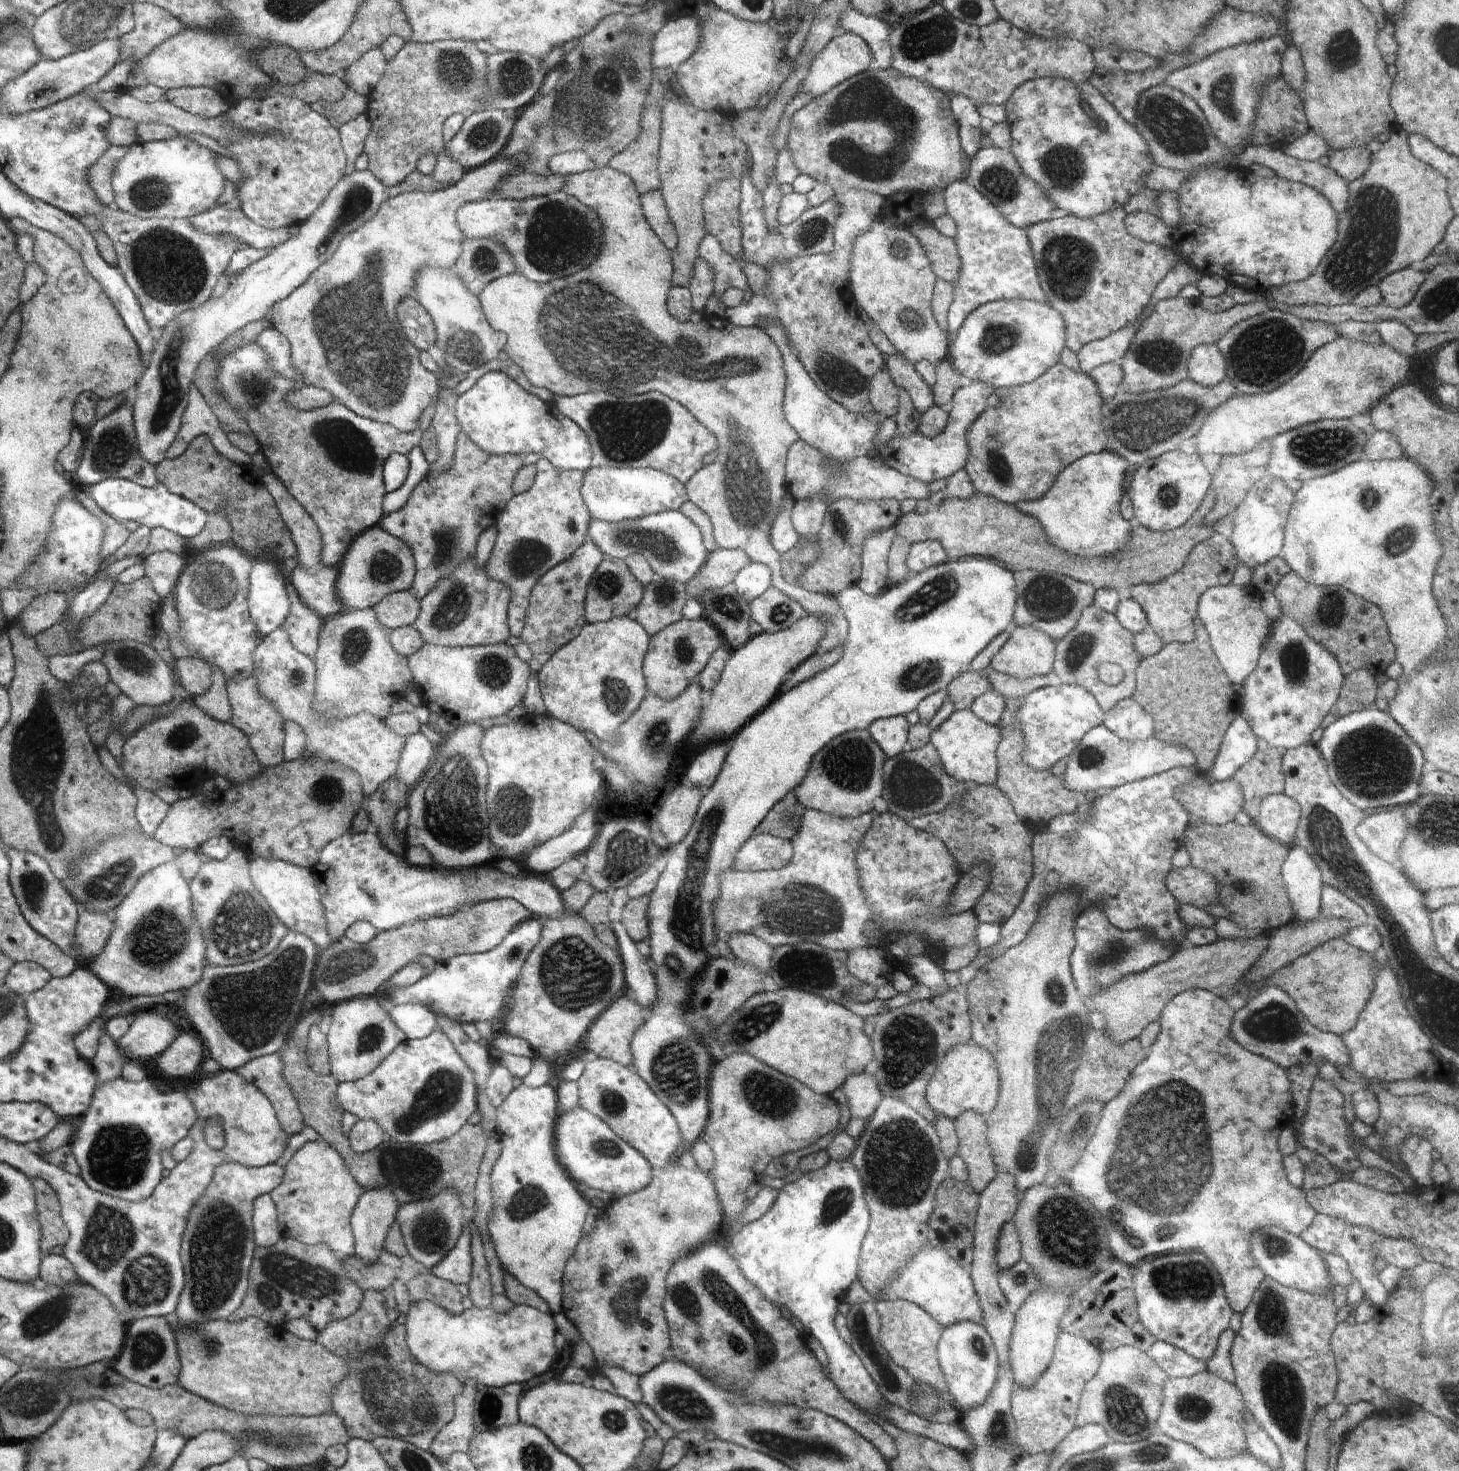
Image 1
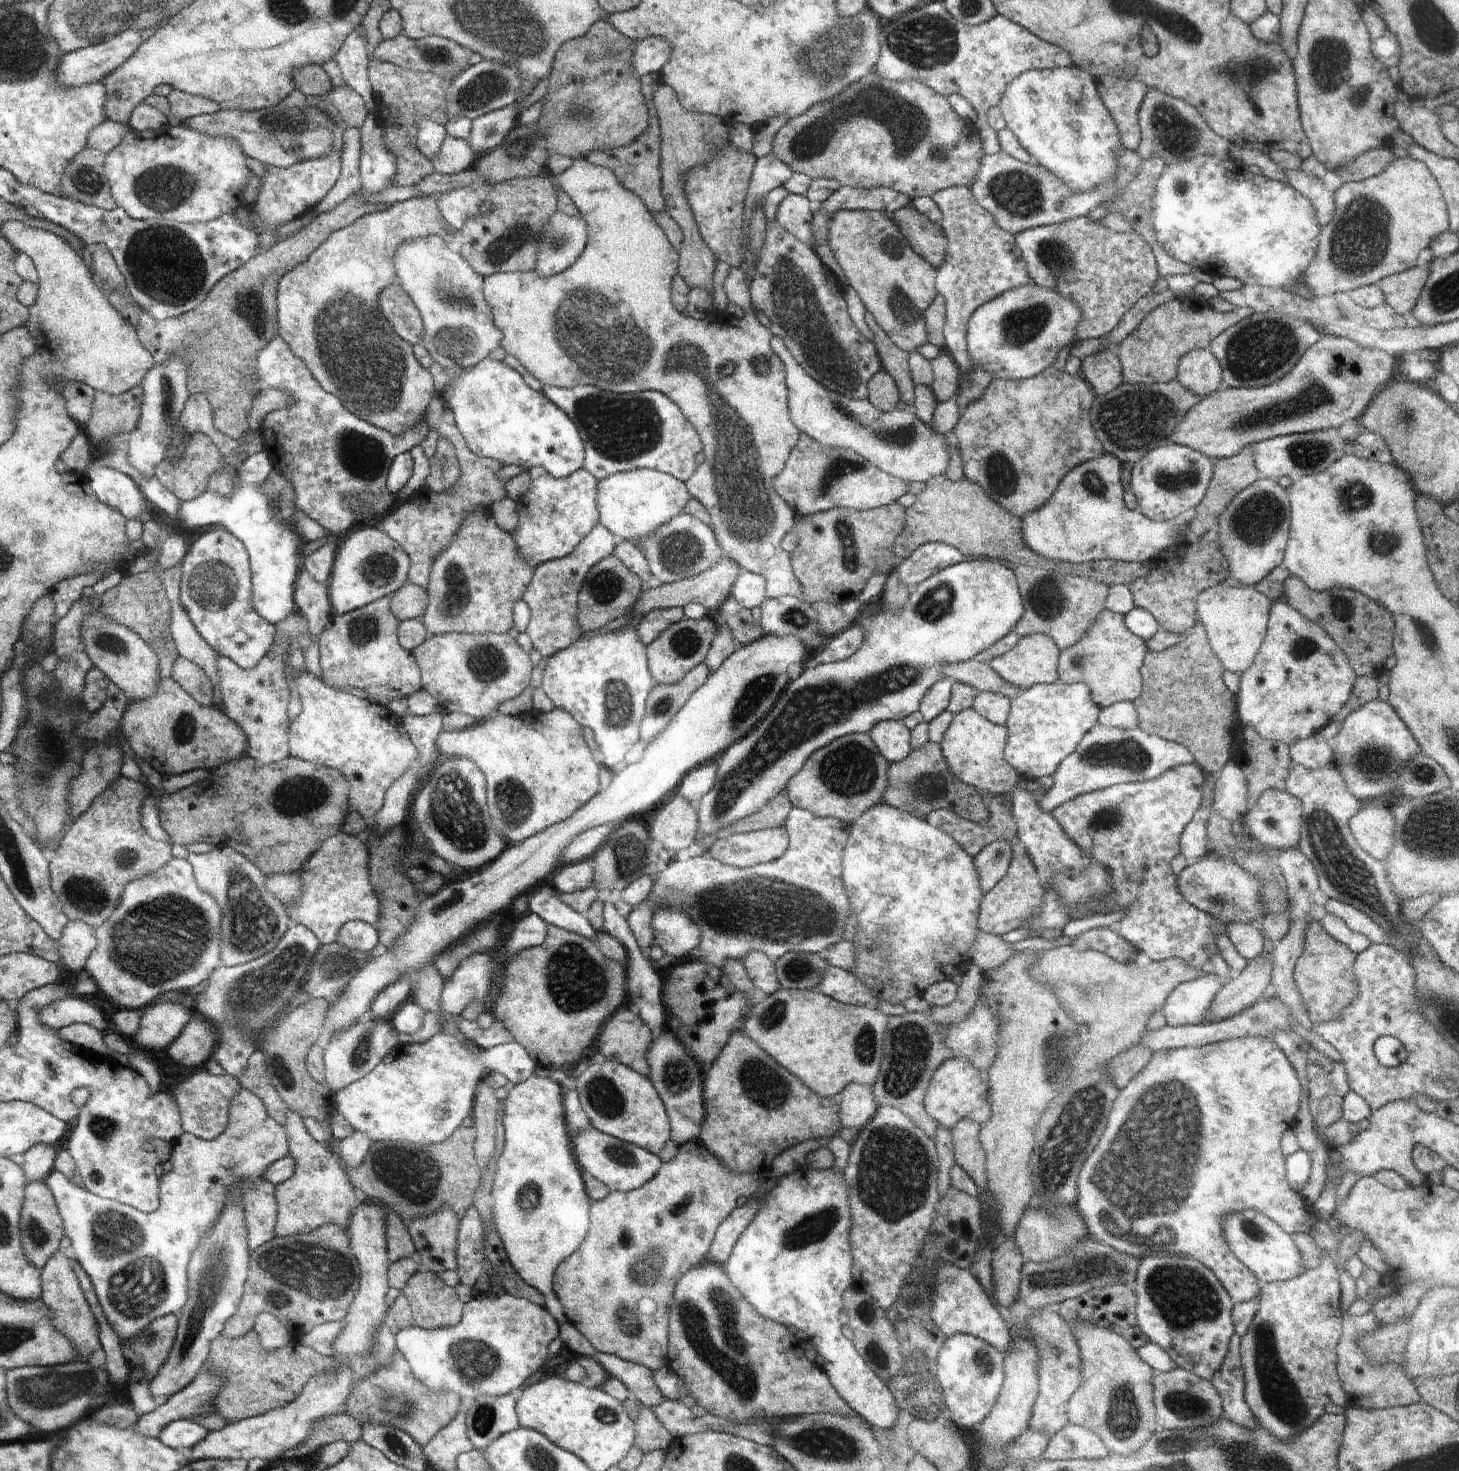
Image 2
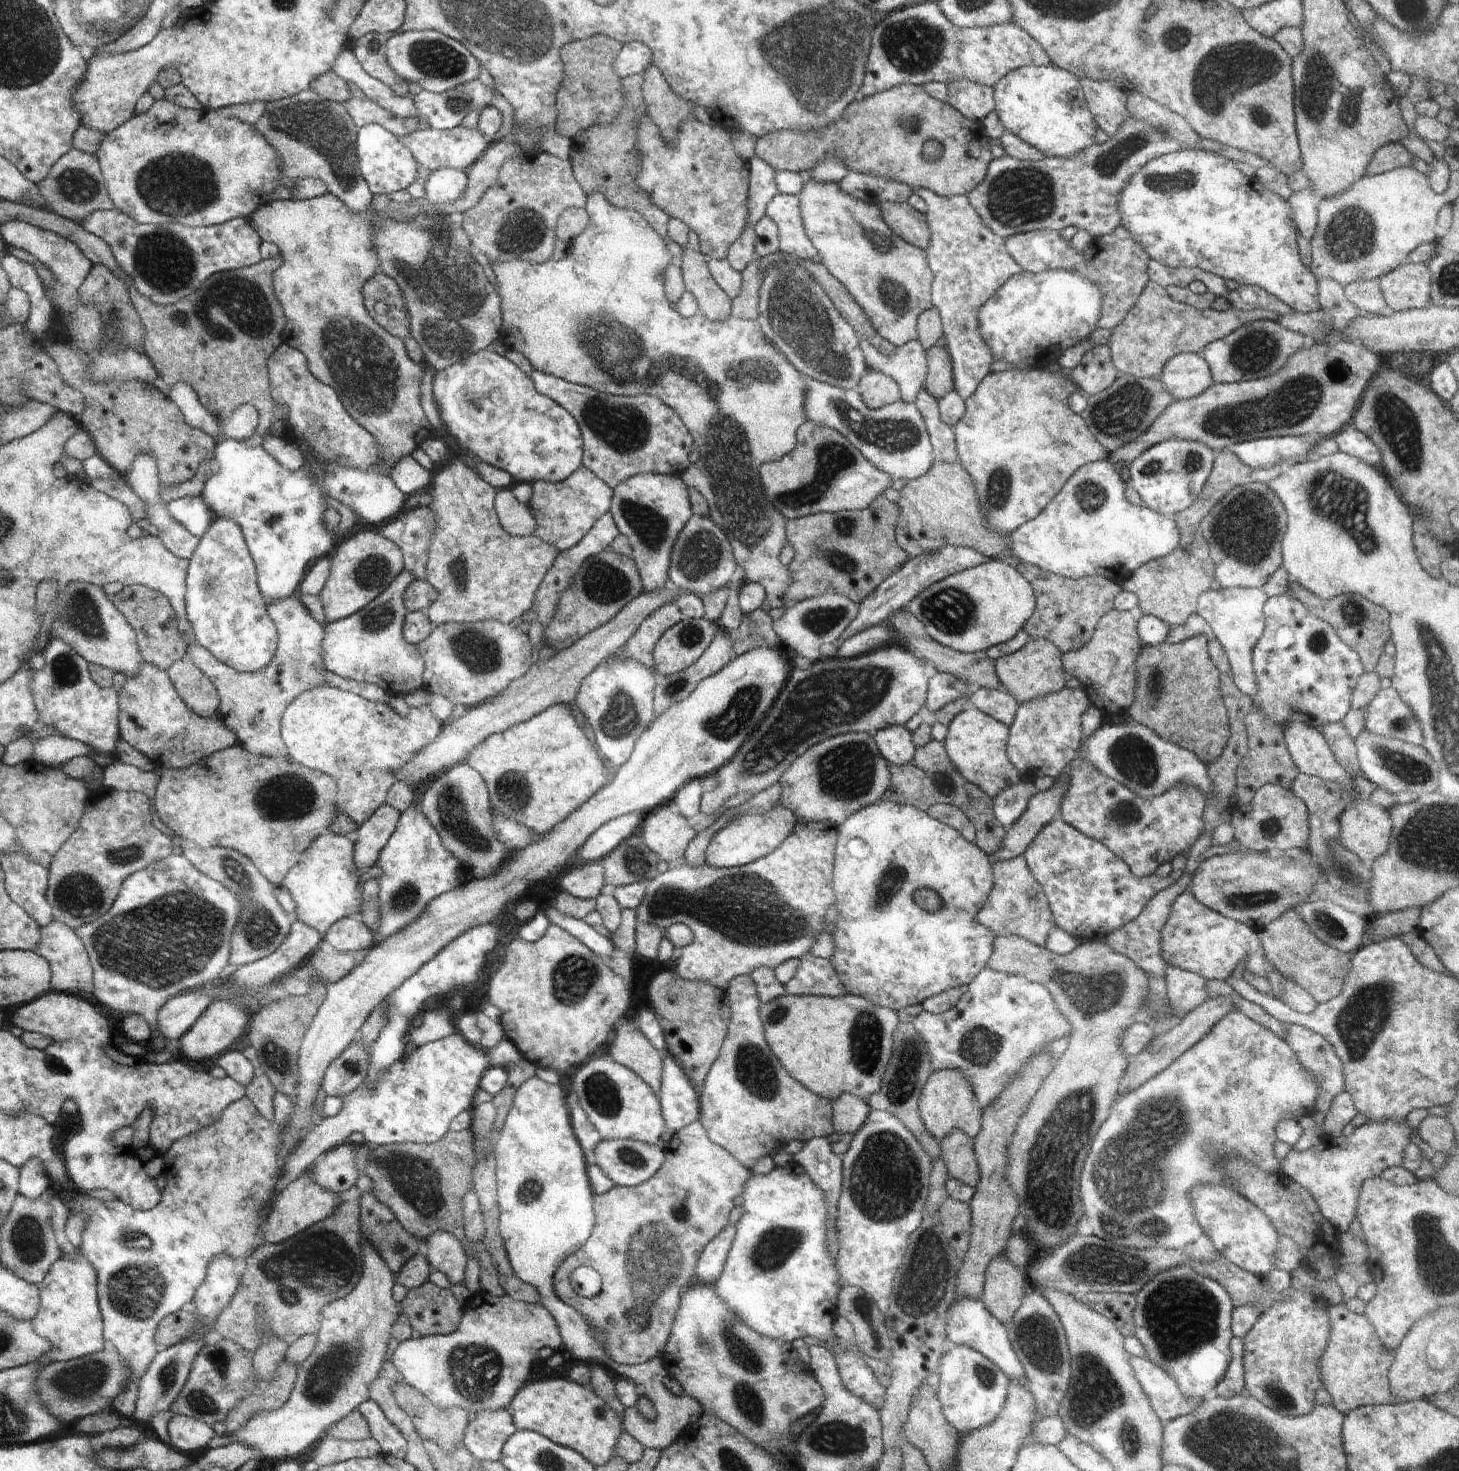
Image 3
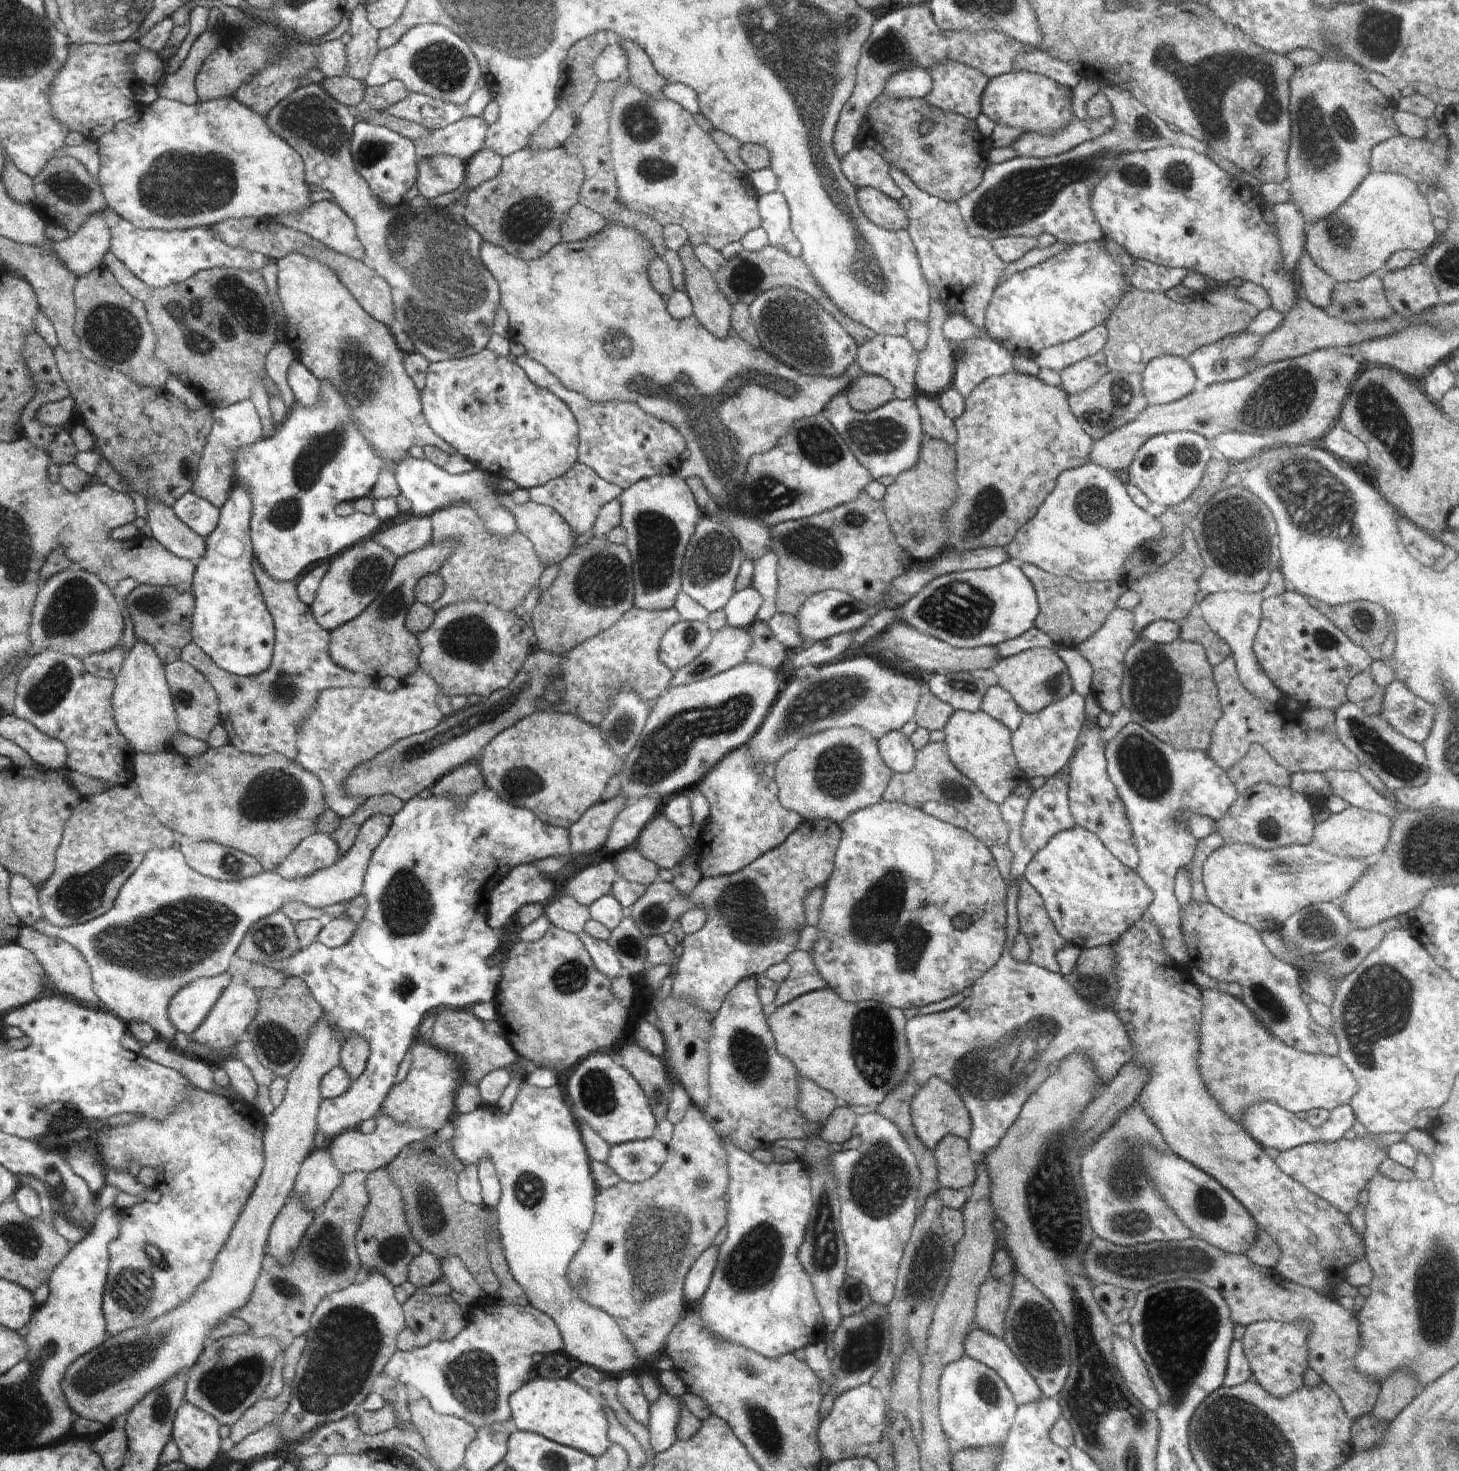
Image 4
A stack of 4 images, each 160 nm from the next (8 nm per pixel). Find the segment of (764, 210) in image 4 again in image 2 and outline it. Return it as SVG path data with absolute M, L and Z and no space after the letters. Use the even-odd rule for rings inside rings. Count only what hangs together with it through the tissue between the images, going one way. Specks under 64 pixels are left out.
M789 193L780 205L775 221L790 232L794 238L798 238L804 246L814 246L812 236L812 216L814 205L806 199L805 195L794 195Z

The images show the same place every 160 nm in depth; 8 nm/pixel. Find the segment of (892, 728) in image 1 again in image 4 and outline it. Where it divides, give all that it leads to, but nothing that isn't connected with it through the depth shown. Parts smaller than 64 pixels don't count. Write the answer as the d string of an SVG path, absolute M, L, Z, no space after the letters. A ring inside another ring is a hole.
M890 731L877 740L882 760L894 773L907 773L916 764L916 750L901 731Z

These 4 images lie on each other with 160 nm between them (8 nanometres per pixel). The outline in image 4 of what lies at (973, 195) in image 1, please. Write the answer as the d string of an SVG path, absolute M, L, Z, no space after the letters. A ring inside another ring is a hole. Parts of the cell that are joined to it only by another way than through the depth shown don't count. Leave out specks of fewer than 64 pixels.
M889 165L890 176L902 189L911 206L908 234L921 262L929 292L952 315L962 315L981 331L985 328L985 310L993 290L1005 276L1008 263L994 250L991 241L969 233L957 201L945 201L921 191L909 176ZM991 337L971 338L970 340L960 341L954 346L954 352L957 359L955 361L952 386L964 398L970 396L972 391L987 378L1015 371L1013 364L1014 356Z

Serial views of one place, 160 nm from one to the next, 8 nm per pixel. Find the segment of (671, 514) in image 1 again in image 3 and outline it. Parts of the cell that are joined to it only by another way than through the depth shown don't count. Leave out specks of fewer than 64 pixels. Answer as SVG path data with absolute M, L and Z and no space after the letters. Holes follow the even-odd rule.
M692 515L684 524L669 556L669 582L672 586L700 597L728 585L736 561L724 531L708 516Z

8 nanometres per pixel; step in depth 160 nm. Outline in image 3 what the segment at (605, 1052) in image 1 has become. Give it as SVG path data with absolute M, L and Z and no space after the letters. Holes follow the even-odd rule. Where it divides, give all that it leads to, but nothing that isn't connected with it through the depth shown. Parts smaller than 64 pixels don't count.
M622 1019L617 1024L608 1054L614 1062L633 1070L658 1096L662 1059L633 1021Z

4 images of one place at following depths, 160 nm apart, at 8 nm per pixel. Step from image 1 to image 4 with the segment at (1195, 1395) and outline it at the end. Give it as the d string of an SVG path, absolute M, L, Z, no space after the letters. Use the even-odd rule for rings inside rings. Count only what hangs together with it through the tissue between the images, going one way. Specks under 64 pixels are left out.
M1115 1334L1113 1353L1128 1388L1148 1410L1156 1412L1161 1407L1161 1398L1136 1347Z

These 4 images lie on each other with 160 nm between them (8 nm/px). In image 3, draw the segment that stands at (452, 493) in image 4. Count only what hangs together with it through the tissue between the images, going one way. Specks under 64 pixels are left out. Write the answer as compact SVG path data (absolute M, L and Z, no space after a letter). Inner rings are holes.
M412 455L398 459L389 472L394 486L408 497L426 488L430 490L432 475Z

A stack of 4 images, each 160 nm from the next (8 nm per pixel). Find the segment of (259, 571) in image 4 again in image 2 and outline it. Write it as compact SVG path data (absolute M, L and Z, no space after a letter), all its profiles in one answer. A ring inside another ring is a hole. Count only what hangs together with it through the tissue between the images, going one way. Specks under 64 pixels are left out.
M298 611L288 614L284 620L274 624L274 628L274 650L250 669L240 669L230 658L216 654L218 690L224 706L222 712L244 732L247 756L264 764L272 764L288 756L289 687L284 676L284 656L295 648L298 638L309 633L308 620Z

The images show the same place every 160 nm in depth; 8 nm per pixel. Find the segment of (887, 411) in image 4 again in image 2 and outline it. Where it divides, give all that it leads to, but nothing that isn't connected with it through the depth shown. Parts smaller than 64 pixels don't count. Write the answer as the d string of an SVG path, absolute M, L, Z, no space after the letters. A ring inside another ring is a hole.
M774 334L770 340L770 347L784 364L789 414L801 434L806 434L828 448L854 450L880 470L907 483L926 483L930 478L945 475L950 462L948 446L955 443L952 434L934 433L918 419L914 411L897 408L888 413L879 412L864 398L857 400L832 392L826 386L818 384L798 366L792 354L782 344L782 340Z

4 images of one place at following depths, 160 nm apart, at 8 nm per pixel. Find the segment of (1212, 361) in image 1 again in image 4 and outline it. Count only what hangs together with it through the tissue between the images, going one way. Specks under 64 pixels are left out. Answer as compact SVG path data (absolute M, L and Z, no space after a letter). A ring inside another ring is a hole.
M1162 355L1143 370L1142 386L1150 405L1171 403L1194 391L1199 378L1194 367L1182 357Z

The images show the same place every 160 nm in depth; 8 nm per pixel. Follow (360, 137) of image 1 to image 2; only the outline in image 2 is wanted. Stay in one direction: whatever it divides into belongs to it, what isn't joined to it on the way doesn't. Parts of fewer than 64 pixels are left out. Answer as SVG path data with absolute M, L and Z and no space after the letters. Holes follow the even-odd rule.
M347 127L342 134L344 150L341 154L341 176L322 202L310 212L312 217L334 210L338 204L346 201L346 198L353 196L361 188L360 172L360 132L356 128Z

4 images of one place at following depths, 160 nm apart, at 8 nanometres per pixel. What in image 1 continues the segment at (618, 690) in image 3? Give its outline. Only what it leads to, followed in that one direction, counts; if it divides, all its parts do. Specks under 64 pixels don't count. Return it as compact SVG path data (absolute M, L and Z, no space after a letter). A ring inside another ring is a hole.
M631 615L612 618L606 622L587 623L574 640L552 654L540 668L538 680L546 714L574 726L584 734L592 732L600 740L616 744L618 726L626 722L630 714L638 708L638 704L650 694L643 674L644 658L649 650L650 638Z

